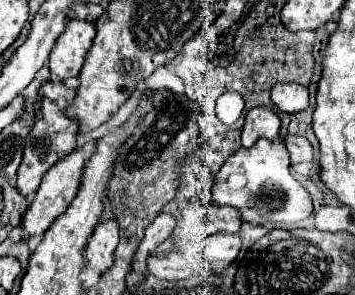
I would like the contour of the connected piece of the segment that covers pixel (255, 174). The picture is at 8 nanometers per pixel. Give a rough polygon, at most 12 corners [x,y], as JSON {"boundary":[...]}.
{"boundary":[[259,138],[221,166],[215,204],[245,212],[265,194],[273,220],[299,224],[311,194],[293,178],[279,140]]}

